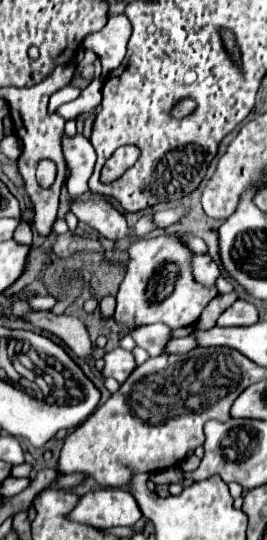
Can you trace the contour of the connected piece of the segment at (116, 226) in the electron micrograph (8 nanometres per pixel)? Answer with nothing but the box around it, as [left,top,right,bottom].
[71,199,151,241]

